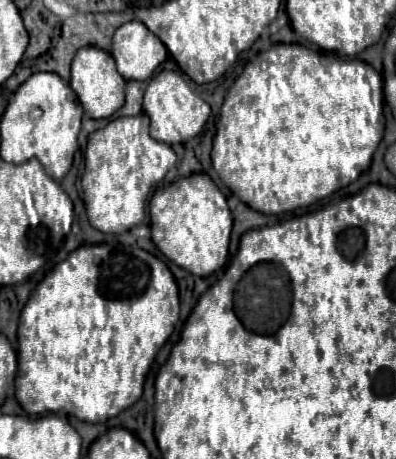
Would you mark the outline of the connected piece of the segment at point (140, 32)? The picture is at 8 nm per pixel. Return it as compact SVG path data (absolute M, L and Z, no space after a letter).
M123 23L113 33L113 59L127 81L145 81L167 57L167 47L141 23Z

